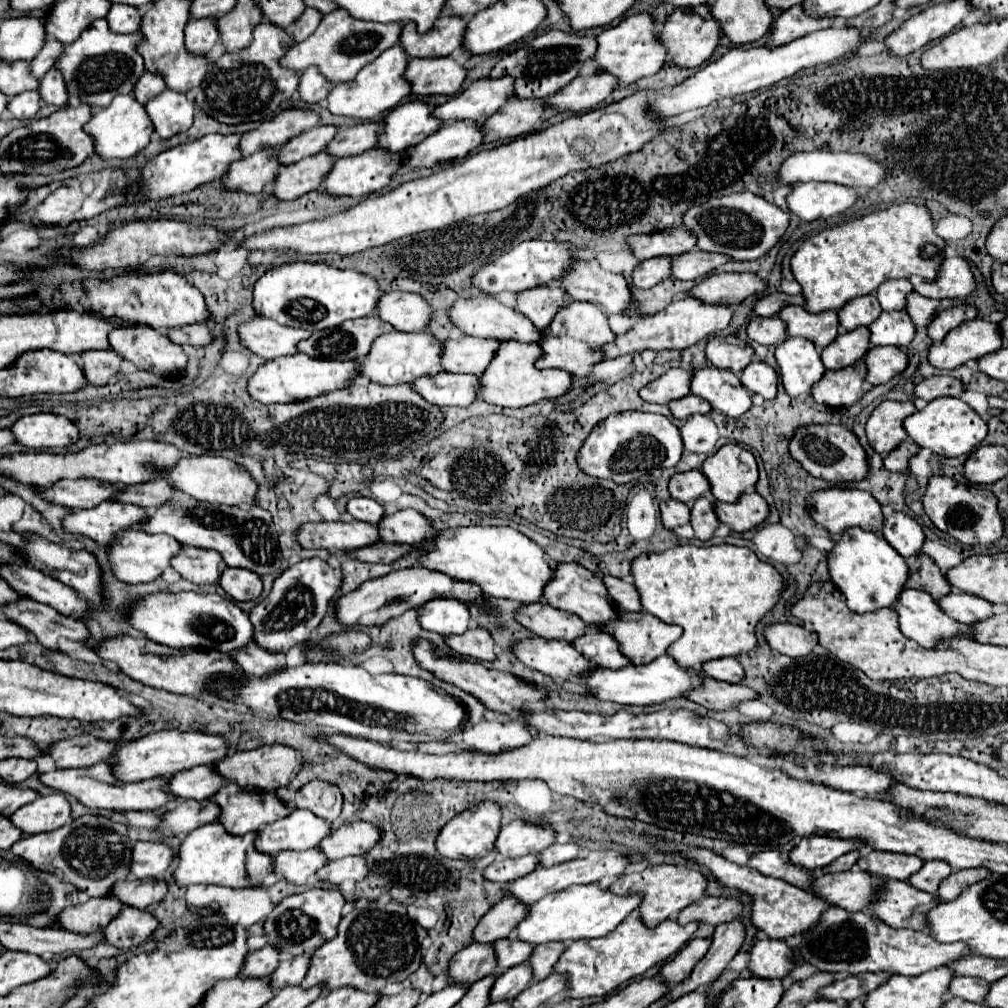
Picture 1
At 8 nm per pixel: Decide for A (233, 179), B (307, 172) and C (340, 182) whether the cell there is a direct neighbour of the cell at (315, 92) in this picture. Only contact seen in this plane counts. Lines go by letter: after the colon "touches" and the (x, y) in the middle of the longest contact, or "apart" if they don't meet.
A: apart
B: apart
C: apart

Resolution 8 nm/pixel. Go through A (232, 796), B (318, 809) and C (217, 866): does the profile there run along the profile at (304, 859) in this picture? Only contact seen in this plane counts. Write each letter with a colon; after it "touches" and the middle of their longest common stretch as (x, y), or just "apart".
A: apart
B: apart
C: apart

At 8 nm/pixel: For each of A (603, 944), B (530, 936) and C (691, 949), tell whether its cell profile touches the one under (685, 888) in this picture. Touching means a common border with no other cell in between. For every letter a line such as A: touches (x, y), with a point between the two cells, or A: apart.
A: touches (654, 926)
B: touches (626, 895)
C: apart

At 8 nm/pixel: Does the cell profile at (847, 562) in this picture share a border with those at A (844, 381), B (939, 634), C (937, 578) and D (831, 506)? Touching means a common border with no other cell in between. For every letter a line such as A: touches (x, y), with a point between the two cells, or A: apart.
A: apart
B: touches (899, 597)
C: touches (908, 576)
D: touches (859, 528)

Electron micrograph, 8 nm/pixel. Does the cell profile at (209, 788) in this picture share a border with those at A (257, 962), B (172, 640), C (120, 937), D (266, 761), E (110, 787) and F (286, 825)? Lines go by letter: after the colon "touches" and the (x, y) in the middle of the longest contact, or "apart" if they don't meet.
A: apart
B: apart
C: apart
D: touches (218, 773)
E: touches (165, 791)
F: apart

